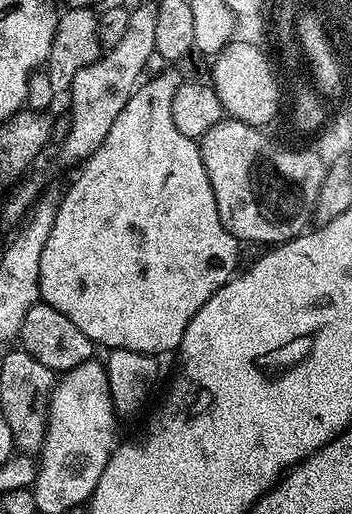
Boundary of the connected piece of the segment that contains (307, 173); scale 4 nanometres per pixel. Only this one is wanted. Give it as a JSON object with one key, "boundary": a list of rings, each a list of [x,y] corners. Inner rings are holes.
{"boundary":[[[224,119],[219,121],[213,127],[209,127],[209,131],[205,131],[205,135],[198,138],[199,151],[201,159],[205,165],[205,171],[209,175],[209,183],[213,187],[213,199],[217,199],[217,215],[221,215],[221,223],[240,243],[247,243],[247,241],[256,241],[257,244],[263,245],[259,247],[274,247],[280,243],[286,243],[299,236],[312,224],[315,216],[314,199],[316,190],[319,189],[320,183],[320,166],[319,161],[313,156],[304,154],[301,147],[294,147],[294,149],[286,149],[283,145],[274,145],[269,138],[266,137],[262,128],[246,125],[240,121],[233,121]]]}

